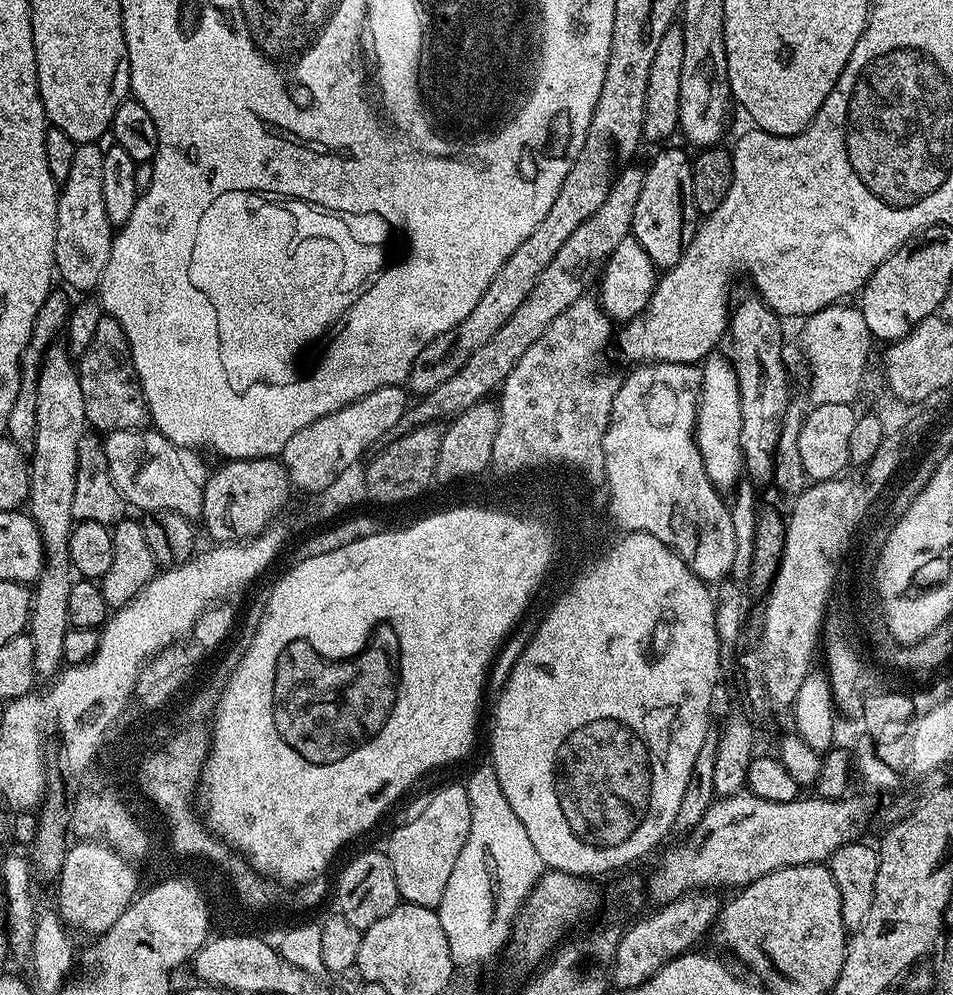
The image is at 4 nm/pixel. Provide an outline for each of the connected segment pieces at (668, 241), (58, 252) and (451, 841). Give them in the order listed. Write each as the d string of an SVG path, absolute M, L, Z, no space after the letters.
M664 148L652 160L652 165L647 165L642 182L642 194L638 194L638 206L634 206L634 222L631 235L650 254L653 264L657 269L667 270L672 268L680 255L686 250L686 246L692 240L698 227L698 213L694 206L694 198L690 190L690 174L692 173L692 161L689 153L684 153L680 148Z
M99 143L79 145L70 165L70 174L59 185L56 198L56 237L54 238L55 271L76 294L88 294L99 289L102 270L110 262L114 225L108 221L106 206L102 206L102 158L104 148Z
M463 783L438 789L413 820L394 829L386 855L390 866L394 866L401 901L433 910L439 908L442 894L446 894L446 882L450 882L450 874L454 871L454 862L458 862L458 854L462 854L462 846L466 846L469 834L470 802Z

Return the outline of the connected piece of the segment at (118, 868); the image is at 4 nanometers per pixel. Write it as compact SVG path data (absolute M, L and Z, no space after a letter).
M76 842L67 849L58 875L58 915L69 929L89 932L92 938L104 935L138 895L136 872L131 863L104 844Z

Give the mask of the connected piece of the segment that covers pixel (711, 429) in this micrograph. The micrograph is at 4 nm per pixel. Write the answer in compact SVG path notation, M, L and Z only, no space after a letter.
M709 355L702 364L695 438L710 482L718 490L724 490L724 488L732 490L741 483L746 472L740 445L740 431L742 430L740 391L732 361L728 359L727 355L716 355Z

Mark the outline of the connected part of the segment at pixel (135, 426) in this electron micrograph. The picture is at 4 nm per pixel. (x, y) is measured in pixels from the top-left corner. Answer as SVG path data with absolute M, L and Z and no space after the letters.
M105 314L98 322L94 338L90 338L86 350L78 357L78 371L86 421L97 433L135 432L149 427L148 403L144 400L140 380L132 365L128 339L113 316Z

